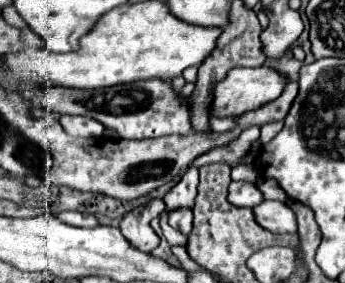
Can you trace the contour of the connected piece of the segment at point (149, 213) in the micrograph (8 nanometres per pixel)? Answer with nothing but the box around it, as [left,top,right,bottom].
[121,200,165,252]

